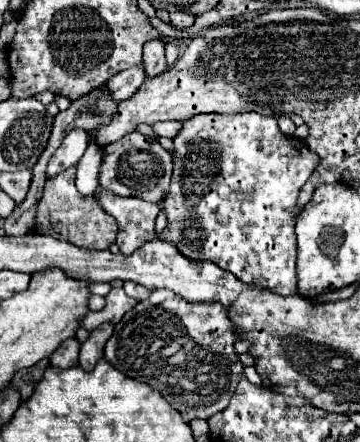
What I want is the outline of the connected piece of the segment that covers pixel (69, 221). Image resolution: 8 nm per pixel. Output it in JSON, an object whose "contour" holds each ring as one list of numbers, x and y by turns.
{"contour":[[69,167,57,177,47,179,45,193,37,209,37,231,43,235,51,235,55,239,75,243,79,247,101,251,109,249,109,245,115,243,117,221,99,207,95,195,91,197,79,195,79,191,75,189,75,167]]}

